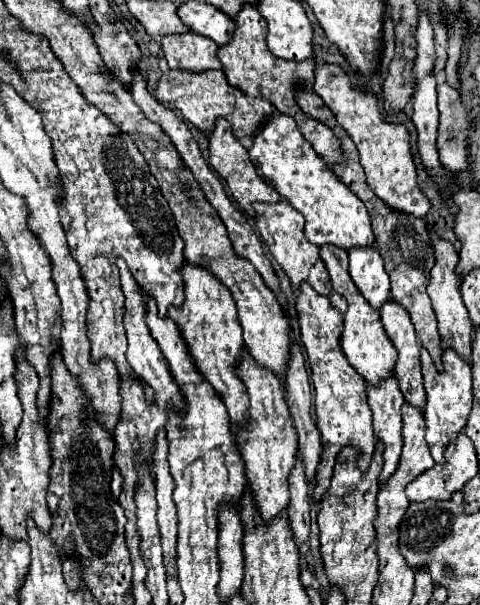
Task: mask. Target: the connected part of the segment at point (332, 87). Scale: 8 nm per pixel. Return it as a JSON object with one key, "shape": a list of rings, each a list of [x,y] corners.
{"shape":[[[335,64],[315,66],[315,92],[335,114],[337,122],[353,138],[371,190],[393,210],[405,212],[417,218],[425,218],[431,204],[417,186],[417,170],[415,170],[411,150],[409,150],[407,128],[385,122],[383,116],[379,114],[377,98],[373,94],[363,94],[361,90],[353,88],[349,76]]]}

